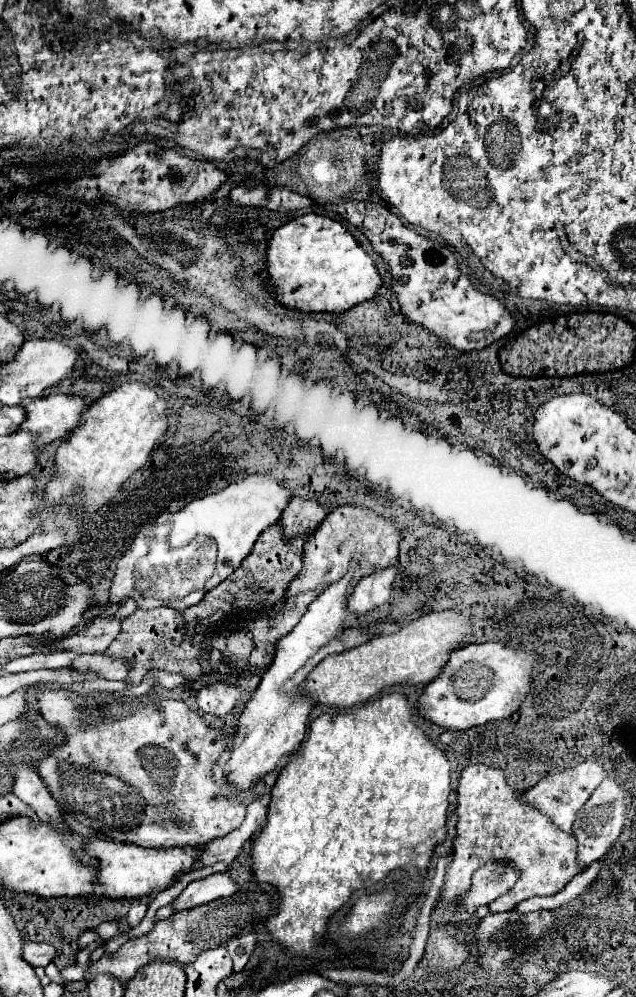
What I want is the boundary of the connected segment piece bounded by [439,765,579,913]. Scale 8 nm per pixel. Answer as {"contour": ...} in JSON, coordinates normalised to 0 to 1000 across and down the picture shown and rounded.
{"contour":[[[737,767],[725,777],[719,803],[722,823],[719,840],[712,846],[715,854],[700,878],[700,888],[693,892],[693,906],[706,906],[725,900],[725,896],[731,896],[741,888],[744,874],[763,868],[769,862],[791,862],[800,868],[813,868],[813,872],[819,872],[819,882],[813,884],[810,892],[772,906],[775,916],[803,914],[813,906],[841,898],[873,898],[910,874],[904,868],[904,840],[882,836],[882,831],[876,831],[854,815],[844,815],[838,807],[825,807],[825,803],[819,803],[819,797],[797,787],[785,771]]]}

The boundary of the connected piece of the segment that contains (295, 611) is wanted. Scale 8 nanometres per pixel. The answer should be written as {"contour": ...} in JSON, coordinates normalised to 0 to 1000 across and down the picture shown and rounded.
{"contour":[[[536,507],[524,515],[517,515],[511,519],[511,523],[498,529],[492,541],[480,545],[476,571],[454,585],[454,591],[445,601],[445,613],[429,620],[409,620],[399,623],[396,635],[403,648],[393,657],[395,667],[385,673],[393,676],[403,671],[417,672],[428,666],[428,651],[432,651],[437,642],[458,635],[458,631],[470,625],[470,621],[483,613],[483,607],[489,603],[495,603],[511,589],[533,583],[546,575],[552,563],[561,563],[561,569],[558,569],[558,577],[555,577],[555,587],[549,589],[549,597],[555,595],[555,589],[561,587],[564,581],[624,565],[624,555],[627,555],[627,533],[618,529],[615,523],[596,519],[590,513],[580,513],[580,511],[561,509],[561,507]]]}

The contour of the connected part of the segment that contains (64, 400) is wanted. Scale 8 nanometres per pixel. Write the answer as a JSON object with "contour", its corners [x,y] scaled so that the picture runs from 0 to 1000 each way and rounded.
{"contour":[[[77,396],[33,402],[39,410],[39,422],[30,432],[42,432],[58,438],[58,446],[93,442],[102,434],[112,434],[134,414],[137,406],[127,398],[115,396]]]}

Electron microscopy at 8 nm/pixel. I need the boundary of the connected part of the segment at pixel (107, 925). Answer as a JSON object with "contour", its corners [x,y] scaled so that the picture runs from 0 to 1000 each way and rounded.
{"contour":[[[165,924],[165,926],[153,928],[146,934],[149,934],[159,942],[171,944],[178,938],[184,938],[184,928],[181,928],[181,926],[175,926],[175,924]]]}

